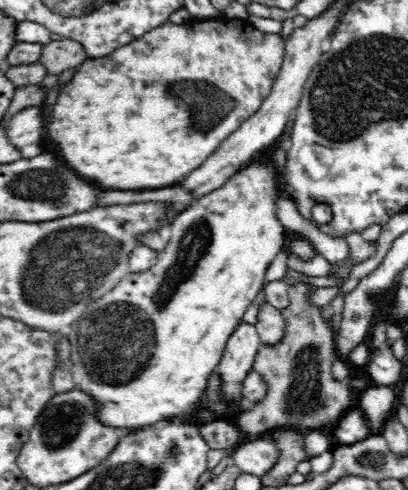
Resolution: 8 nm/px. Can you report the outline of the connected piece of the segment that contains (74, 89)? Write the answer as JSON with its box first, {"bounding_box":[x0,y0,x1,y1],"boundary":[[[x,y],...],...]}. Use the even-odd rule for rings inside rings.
{"bounding_box":[47,16,286,191],"boundary":[[[220,16],[216,19],[189,19],[179,24],[171,21],[162,23],[159,27],[145,33],[139,39],[122,45],[109,55],[98,58],[87,58],[76,67],[72,79],[58,94],[57,102],[53,107],[53,123],[47,125],[49,139],[59,147],[59,155],[63,161],[75,169],[81,177],[93,181],[103,189],[121,191],[136,191],[137,189],[166,188],[177,185],[194,168],[199,167],[218,148],[226,137],[229,137],[244,121],[259,111],[261,104],[271,95],[274,81],[277,79],[285,55],[286,40],[276,33],[259,31],[247,19],[229,18]]]}

